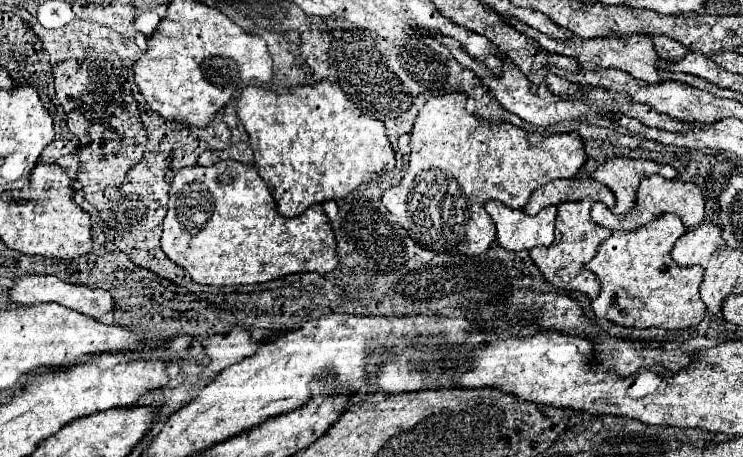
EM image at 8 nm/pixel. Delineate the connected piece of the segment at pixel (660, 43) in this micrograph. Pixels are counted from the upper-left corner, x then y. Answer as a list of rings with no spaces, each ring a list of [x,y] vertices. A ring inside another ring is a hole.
[[[662,35],[652,37],[652,43],[654,43],[654,51],[658,53],[658,57],[662,61],[680,61],[688,53],[688,49],[684,45],[670,41],[668,37],[662,37]]]

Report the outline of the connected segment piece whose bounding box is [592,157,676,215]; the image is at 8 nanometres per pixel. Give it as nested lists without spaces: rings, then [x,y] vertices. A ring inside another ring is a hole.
[[[614,157],[604,161],[594,173],[592,179],[604,183],[616,195],[616,205],[612,213],[624,215],[636,203],[636,187],[648,175],[662,175],[664,179],[674,179],[676,171],[670,165],[660,165],[648,159],[630,159],[630,157]]]

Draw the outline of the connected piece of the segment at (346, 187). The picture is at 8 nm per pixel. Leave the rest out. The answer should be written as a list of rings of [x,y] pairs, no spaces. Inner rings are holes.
[[[322,79],[314,85],[298,85],[284,93],[248,85],[240,93],[236,109],[254,152],[254,165],[270,187],[274,201],[278,203],[278,213],[284,217],[298,217],[314,203],[342,199],[366,179],[386,173],[396,165],[384,123],[364,115],[334,81]]]

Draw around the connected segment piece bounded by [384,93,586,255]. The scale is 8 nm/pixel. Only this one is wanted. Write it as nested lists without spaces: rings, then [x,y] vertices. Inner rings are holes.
[[[464,93],[440,95],[432,97],[418,111],[410,139],[412,153],[408,161],[408,171],[398,183],[398,185],[416,185],[416,187],[384,187],[384,207],[388,207],[392,215],[396,215],[400,227],[404,227],[404,231],[408,231],[408,235],[412,235],[412,239],[416,239],[420,247],[428,247],[428,251],[440,251],[448,255],[484,255],[492,245],[496,245],[494,223],[490,215],[484,211],[484,203],[487,200],[502,201],[512,209],[522,209],[528,203],[534,189],[554,179],[572,179],[586,163],[584,145],[576,131],[544,135],[544,133],[528,133],[506,121],[492,125],[468,113],[466,101],[468,97]],[[436,169],[440,170],[440,175],[446,177],[446,181],[434,181]]]

